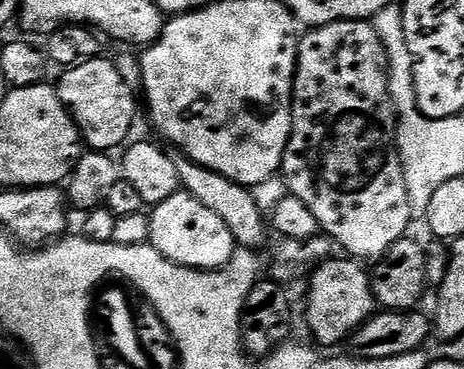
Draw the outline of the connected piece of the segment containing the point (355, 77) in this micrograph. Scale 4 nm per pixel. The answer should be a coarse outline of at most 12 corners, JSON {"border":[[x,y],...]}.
{"border":[[370,20],[298,42],[280,169],[359,262],[407,235],[390,54]]}

